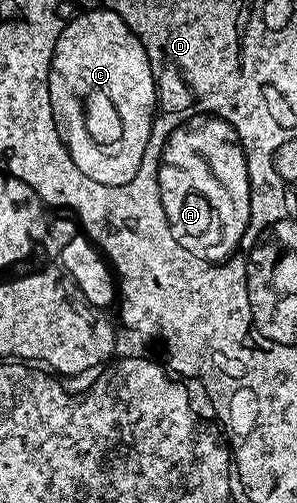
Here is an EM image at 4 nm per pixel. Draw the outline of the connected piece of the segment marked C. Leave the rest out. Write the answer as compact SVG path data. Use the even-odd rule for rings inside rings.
M124 22L106 25L108 27L94 26L98 25L81 25L69 31L61 31L55 36L55 42L51 46L49 104L52 114L60 117L63 140L71 144L109 143L106 147L105 182L112 185L124 185L128 179L134 179L140 173L138 167L141 165L143 147L138 144L138 139L150 136L148 121L150 121L150 109L152 109L151 100L160 99L166 91L161 85L156 61L153 60L153 55L150 55L150 48L136 30L130 29ZM116 129L127 131L127 136L121 135L115 141ZM120 143L126 144L125 149L120 149Z

